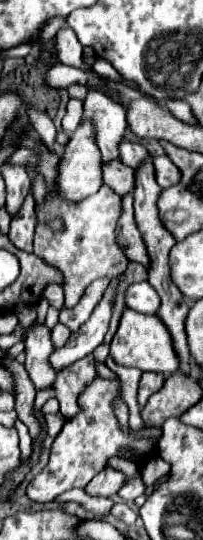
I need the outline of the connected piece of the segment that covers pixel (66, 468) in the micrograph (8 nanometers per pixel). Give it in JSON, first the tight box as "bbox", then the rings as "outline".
{"bbox":[28,377,156,501],"outline":[[[98,377],[92,385],[86,387],[86,391],[78,399],[82,405],[82,413],[64,423],[62,431],[54,439],[48,467],[40,475],[36,475],[34,481],[28,485],[28,497],[32,501],[56,499],[60,493],[74,489],[74,487],[84,489],[92,481],[92,477],[106,467],[106,459],[118,455],[120,447],[134,449],[142,457],[142,463],[154,455],[156,441],[136,439],[134,435],[126,435],[120,431],[118,421],[112,411],[112,399],[116,395],[120,395],[120,383],[108,381],[102,377]]]}

